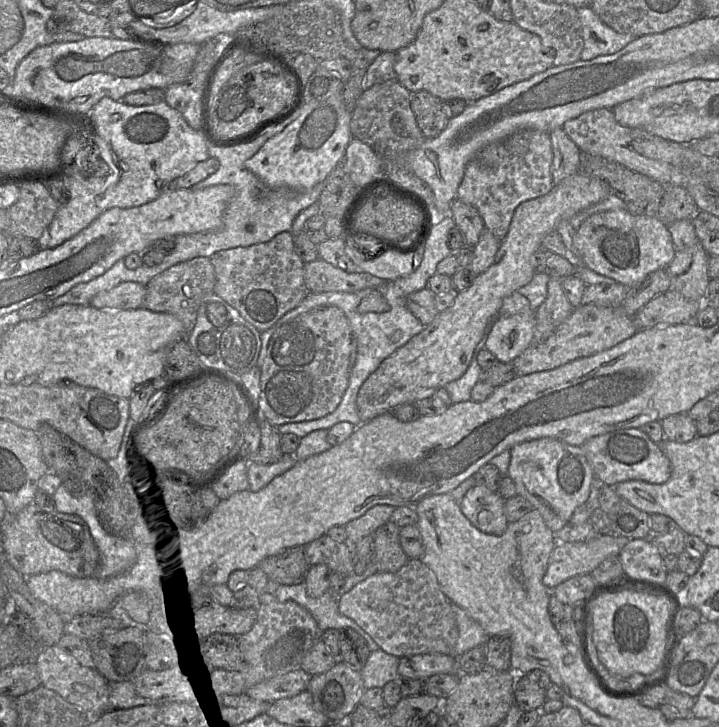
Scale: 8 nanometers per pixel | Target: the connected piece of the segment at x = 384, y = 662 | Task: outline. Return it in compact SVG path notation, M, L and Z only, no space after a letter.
M381 649L371 652L360 671L364 688L382 688L388 682L398 680L399 661L399 657Z

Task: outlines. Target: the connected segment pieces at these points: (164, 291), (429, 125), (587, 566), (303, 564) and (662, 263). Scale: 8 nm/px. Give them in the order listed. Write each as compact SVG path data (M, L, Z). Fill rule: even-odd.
M198 257L176 264L157 275L146 285L147 291L142 308L178 317L188 334L195 324L203 298L214 292L215 283L215 269L208 257Z
M425 90L412 93L411 110L426 139L439 135L451 118L446 110L445 101Z
M597 535L587 541L582 542L558 542L549 557L547 570L542 582L549 589L565 580L581 574L590 574L609 556L618 556L622 548L629 542L626 537L615 535Z
M292 547L265 558L257 567L278 584L293 585L303 581L310 566L306 560L304 547Z
M627 209L599 212L588 217L576 230L575 246L581 263L576 265L584 265L630 288L642 281L649 273L667 268L676 251L667 225L657 216L632 215Z

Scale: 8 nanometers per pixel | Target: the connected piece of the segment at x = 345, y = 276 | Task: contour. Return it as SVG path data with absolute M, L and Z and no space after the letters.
M320 258L305 263L304 278L313 293L357 292L388 282L366 272L349 273Z

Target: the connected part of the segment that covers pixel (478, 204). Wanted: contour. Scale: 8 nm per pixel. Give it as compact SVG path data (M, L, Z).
M526 129L482 148L467 164L456 199L474 206L488 229L499 240L508 229L519 204L547 194L554 186L550 134Z

